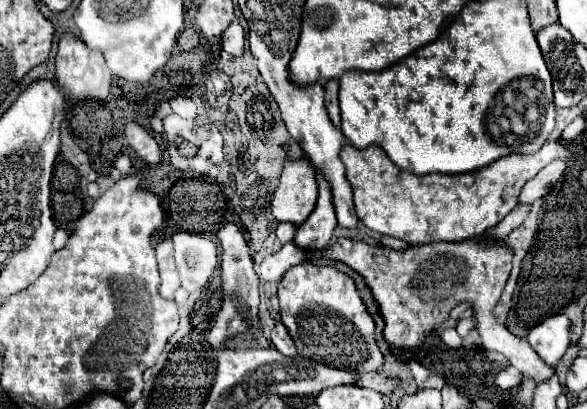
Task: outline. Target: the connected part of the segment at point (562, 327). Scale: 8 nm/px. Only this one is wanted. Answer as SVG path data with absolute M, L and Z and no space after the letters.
M552 315L538 323L528 333L528 343L548 365L556 365L570 347L570 319L566 315Z

